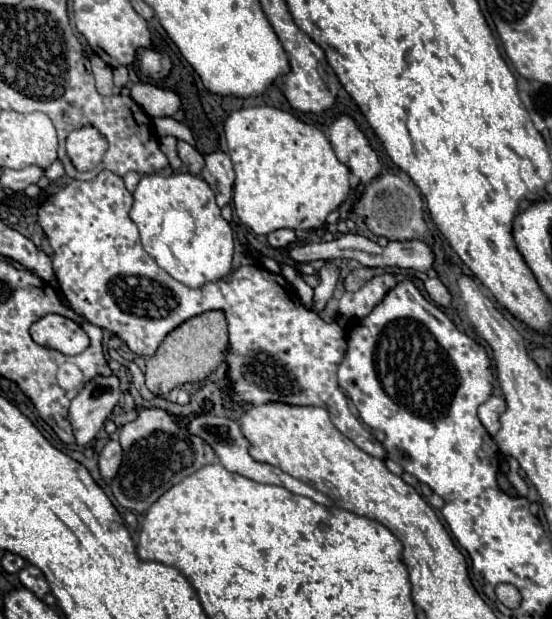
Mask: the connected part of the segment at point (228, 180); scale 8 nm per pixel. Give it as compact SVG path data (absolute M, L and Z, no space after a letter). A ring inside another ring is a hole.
M212 152L206 156L206 166L202 170L202 178L216 194L216 204L222 208L232 200L234 188L234 168L230 156L226 152Z

